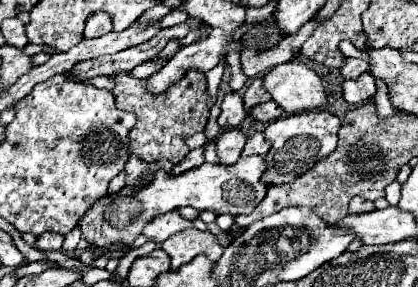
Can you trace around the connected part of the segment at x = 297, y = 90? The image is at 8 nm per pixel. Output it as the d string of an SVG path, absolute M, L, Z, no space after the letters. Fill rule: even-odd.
M299 62L273 66L263 74L263 86L287 114L315 110L327 102L321 78Z

